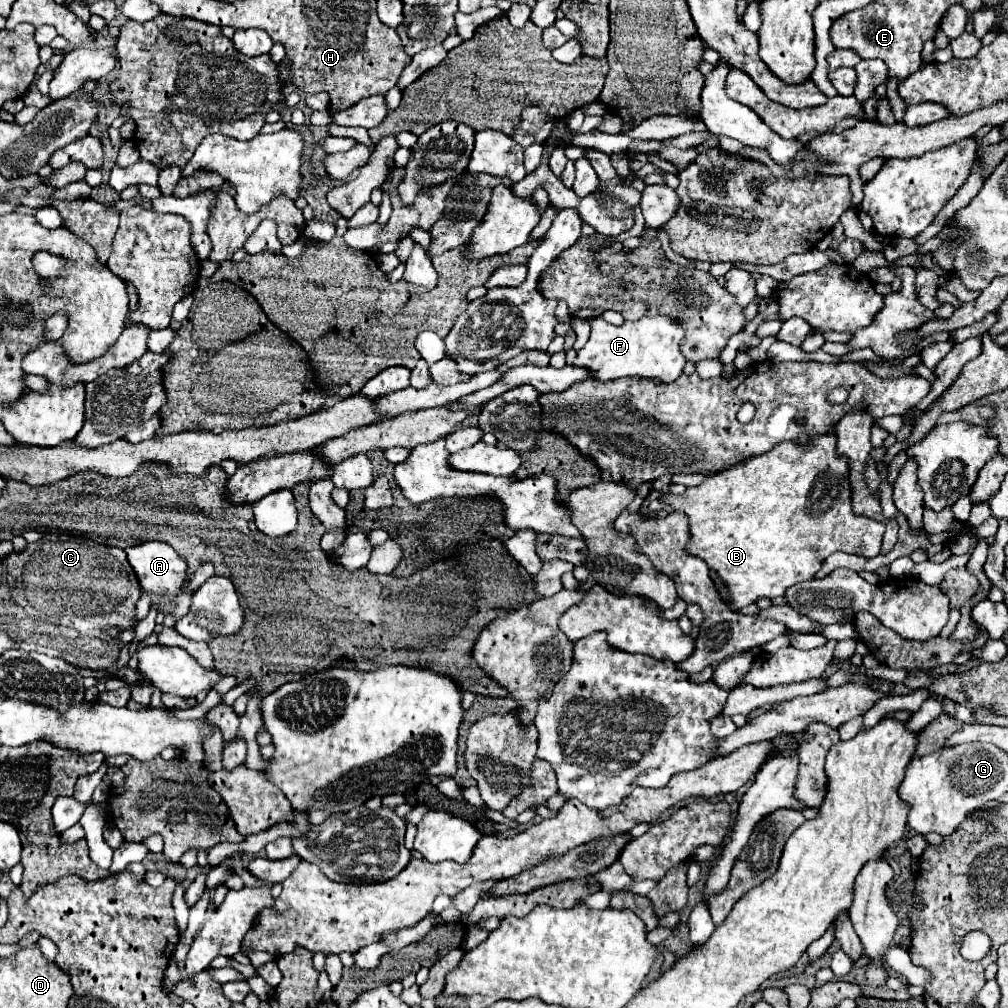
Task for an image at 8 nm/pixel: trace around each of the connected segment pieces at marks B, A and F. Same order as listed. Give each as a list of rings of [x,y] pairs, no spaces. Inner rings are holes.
[[[834,433],[818,435],[810,447],[806,447],[806,443],[780,443],[768,453],[750,457],[736,467],[708,477],[702,485],[666,499],[674,511],[684,511],[690,517],[692,539],[686,549],[704,559],[728,585],[730,609],[742,609],[758,597],[774,599],[784,595],[788,587],[812,579],[822,561],[834,551],[862,557],[874,557],[880,553],[884,525],[854,513],[848,477],[850,465],[844,455],[838,455],[836,443]]]
[[[146,541],[136,547],[128,547],[126,555],[138,575],[142,591],[154,593],[154,603],[158,603],[158,611],[174,613],[176,619],[180,619],[182,615],[188,613],[190,595],[176,595],[178,589],[186,583],[186,561],[170,545],[160,543],[160,541]],[[162,593],[164,593],[164,597],[162,597]]]
[[[666,315],[642,317],[638,321],[624,321],[622,325],[606,323],[602,317],[590,321],[592,333],[586,345],[578,351],[574,363],[586,367],[596,379],[620,379],[620,377],[648,377],[664,383],[676,381],[686,365],[686,357],[680,351],[684,339],[684,323]]]

